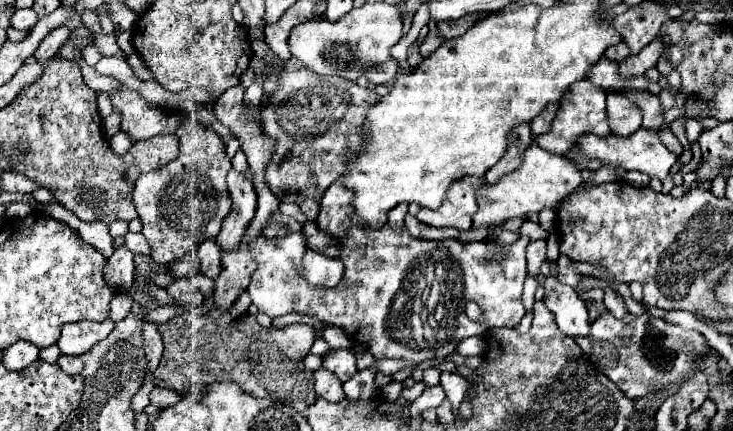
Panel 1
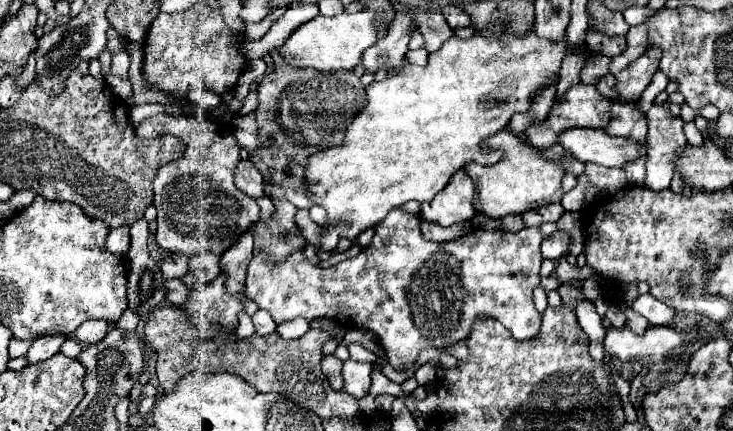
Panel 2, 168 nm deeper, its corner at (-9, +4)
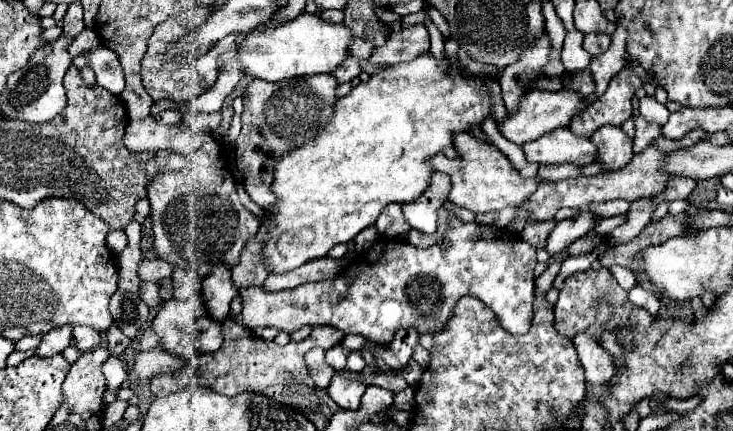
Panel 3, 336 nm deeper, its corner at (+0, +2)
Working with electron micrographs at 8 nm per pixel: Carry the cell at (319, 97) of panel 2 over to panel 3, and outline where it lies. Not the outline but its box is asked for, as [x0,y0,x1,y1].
[235,74,337,210]

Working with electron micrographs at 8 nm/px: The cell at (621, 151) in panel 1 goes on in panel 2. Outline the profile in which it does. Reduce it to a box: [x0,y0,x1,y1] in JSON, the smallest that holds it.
[558,130,644,168]

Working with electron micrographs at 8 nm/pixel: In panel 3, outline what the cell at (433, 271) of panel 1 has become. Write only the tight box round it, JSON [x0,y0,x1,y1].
[239,214,535,344]

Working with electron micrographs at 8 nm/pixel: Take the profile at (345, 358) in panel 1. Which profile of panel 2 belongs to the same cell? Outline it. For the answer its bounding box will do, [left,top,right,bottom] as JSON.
[342,360,372,400]

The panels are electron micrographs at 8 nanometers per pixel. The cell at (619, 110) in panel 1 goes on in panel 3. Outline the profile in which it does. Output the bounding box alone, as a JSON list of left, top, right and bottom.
[591,124,633,170]

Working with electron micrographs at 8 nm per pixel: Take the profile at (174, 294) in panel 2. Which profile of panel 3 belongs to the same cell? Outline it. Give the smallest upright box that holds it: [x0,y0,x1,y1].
[141,282,163,308]

